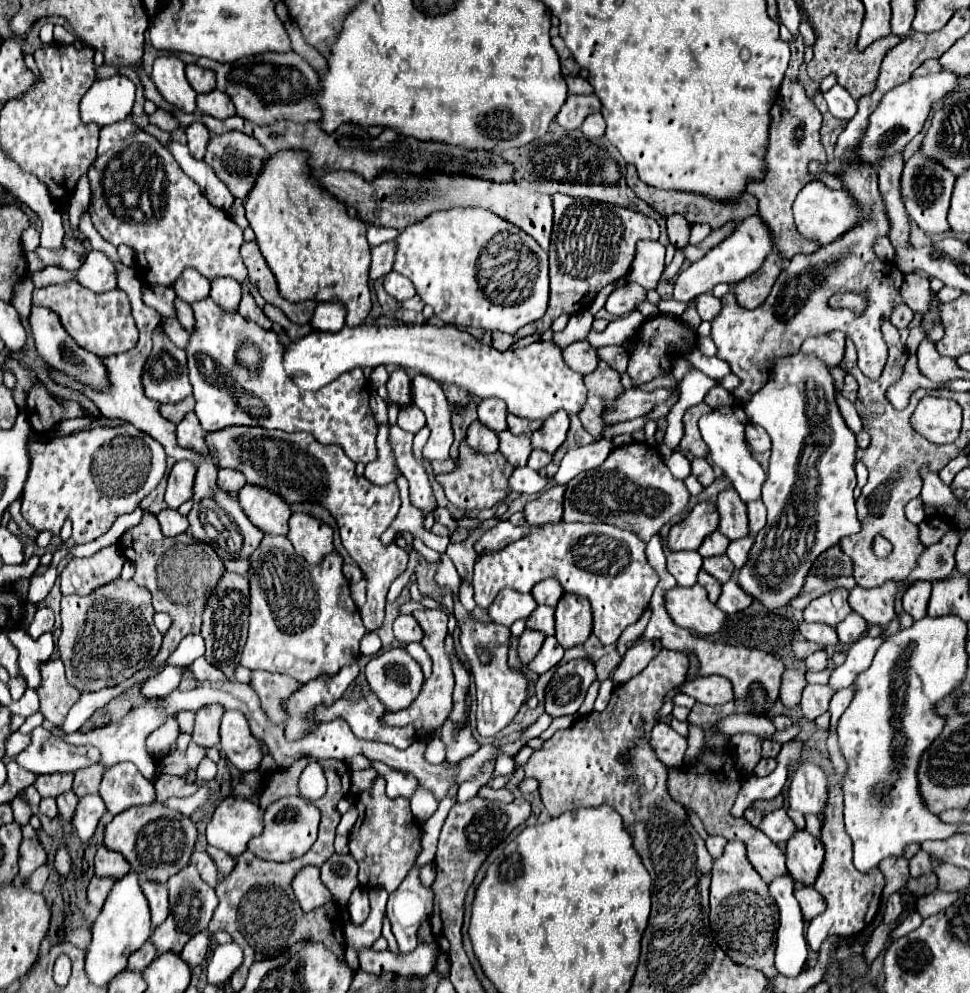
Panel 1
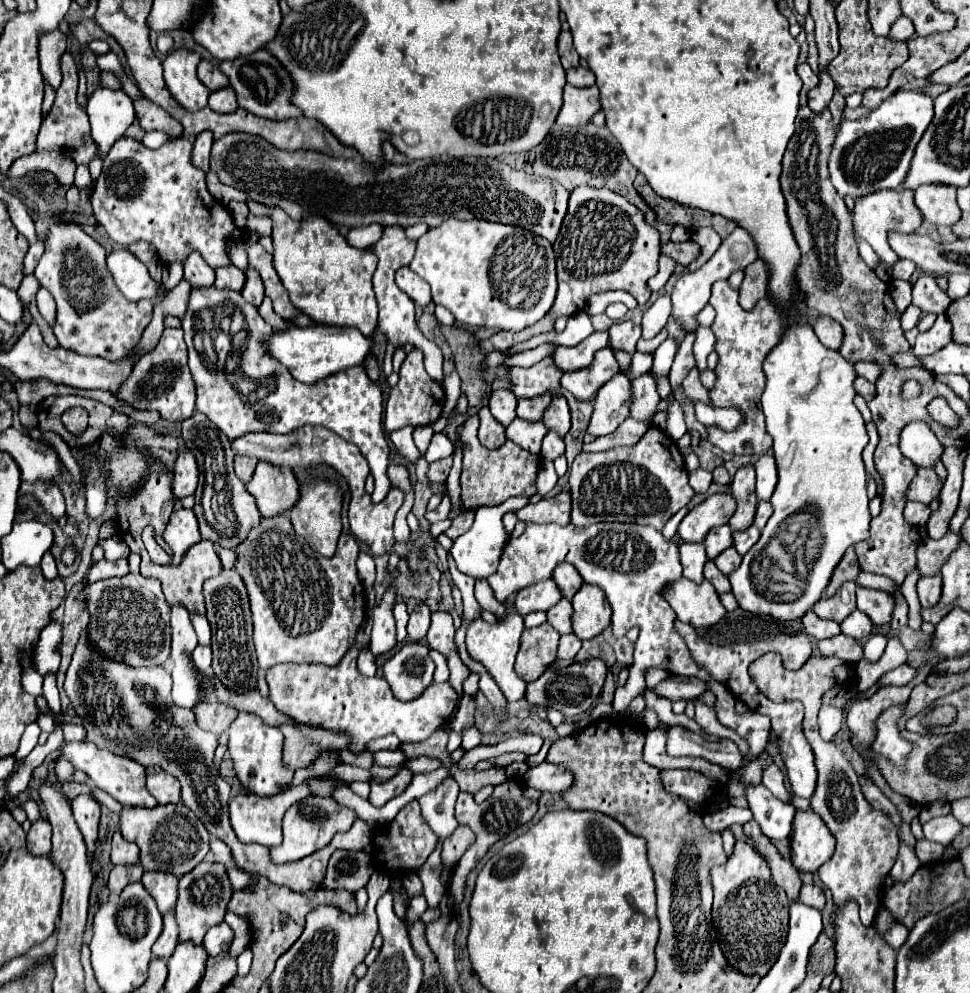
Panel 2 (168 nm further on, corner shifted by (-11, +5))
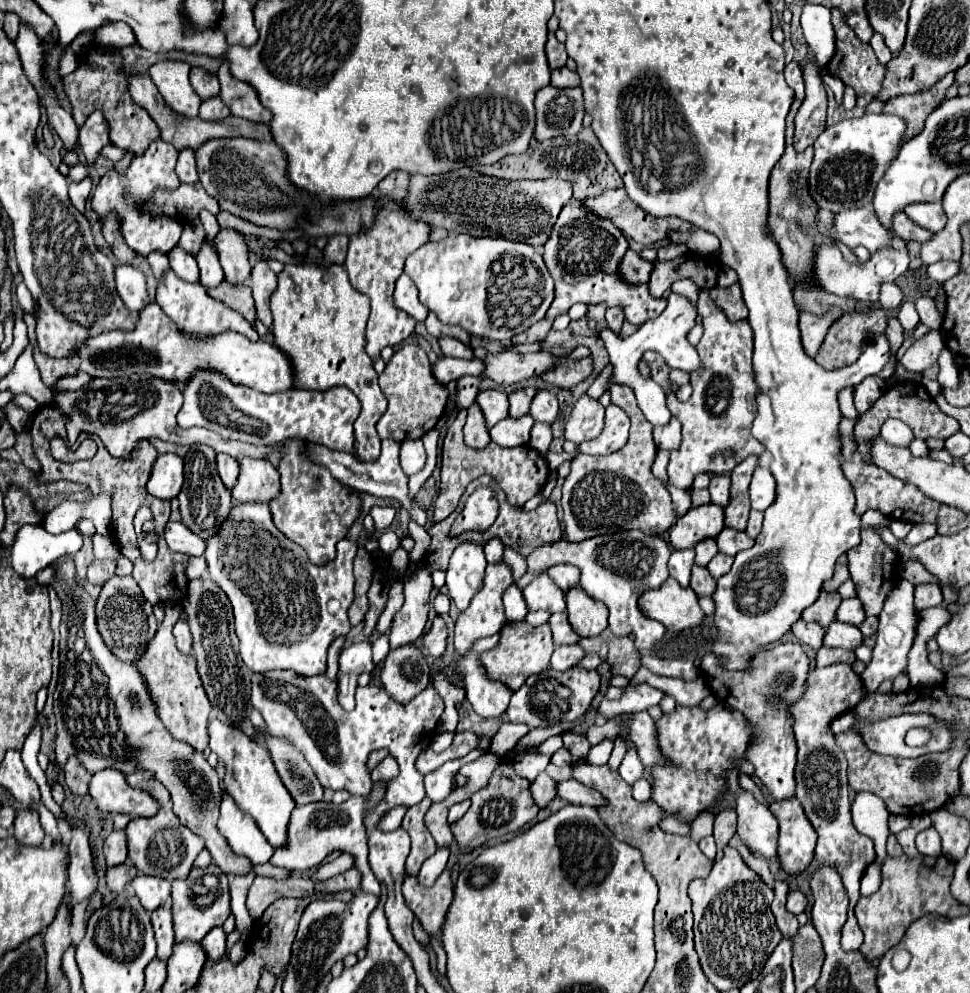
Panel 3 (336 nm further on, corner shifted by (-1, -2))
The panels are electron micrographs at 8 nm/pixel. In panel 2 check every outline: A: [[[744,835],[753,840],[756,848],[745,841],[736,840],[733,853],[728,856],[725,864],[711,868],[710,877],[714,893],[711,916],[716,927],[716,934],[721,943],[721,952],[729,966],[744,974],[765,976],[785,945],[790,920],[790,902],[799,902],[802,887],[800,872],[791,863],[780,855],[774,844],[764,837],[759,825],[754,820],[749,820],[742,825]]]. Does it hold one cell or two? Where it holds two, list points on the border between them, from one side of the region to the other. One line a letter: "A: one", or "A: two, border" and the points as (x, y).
A: two, border (755, 849), (768, 863), (774, 882), (785, 894), (789, 902)

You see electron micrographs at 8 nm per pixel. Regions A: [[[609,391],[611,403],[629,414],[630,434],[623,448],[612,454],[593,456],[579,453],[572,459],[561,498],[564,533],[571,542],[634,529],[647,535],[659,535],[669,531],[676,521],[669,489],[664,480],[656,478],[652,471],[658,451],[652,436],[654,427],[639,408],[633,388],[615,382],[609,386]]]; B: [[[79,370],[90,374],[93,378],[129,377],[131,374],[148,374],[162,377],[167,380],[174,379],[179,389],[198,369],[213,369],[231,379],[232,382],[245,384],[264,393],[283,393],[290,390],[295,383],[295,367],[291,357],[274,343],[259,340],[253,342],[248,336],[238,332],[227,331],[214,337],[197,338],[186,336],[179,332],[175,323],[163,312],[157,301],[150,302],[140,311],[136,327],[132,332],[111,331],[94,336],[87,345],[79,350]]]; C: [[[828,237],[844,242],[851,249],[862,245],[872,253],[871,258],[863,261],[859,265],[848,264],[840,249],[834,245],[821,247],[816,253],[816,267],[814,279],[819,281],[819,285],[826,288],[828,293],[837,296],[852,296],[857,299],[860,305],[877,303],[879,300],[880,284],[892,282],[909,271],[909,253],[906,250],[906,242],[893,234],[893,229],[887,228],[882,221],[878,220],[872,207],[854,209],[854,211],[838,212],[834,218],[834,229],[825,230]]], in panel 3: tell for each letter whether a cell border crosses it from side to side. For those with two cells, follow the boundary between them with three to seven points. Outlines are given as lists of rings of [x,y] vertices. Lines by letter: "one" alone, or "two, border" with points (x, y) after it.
A: one
B: one
C: two, border (894, 235), (890, 248), (884, 248), (872, 253)

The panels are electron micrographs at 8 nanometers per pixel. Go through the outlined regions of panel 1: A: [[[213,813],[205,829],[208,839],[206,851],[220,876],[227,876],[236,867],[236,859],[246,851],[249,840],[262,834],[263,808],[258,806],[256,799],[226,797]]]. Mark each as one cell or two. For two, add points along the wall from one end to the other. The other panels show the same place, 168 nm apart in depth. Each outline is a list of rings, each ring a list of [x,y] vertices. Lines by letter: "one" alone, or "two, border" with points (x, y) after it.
A: two, border (208, 845), (218, 847), (235, 859)

